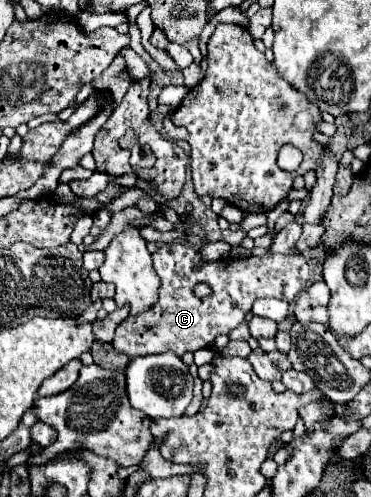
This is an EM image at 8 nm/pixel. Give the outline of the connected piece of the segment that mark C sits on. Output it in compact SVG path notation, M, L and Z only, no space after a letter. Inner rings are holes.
M161 244L161 248L153 254L153 264L155 272L161 278L161 288L159 288L159 302L149 308L145 314L139 314L137 318L127 318L123 320L113 338L113 348L115 352L127 354L129 358L133 356L145 356L145 354L161 354L161 352L175 352L177 356L183 356L185 352L195 352L199 348L209 348L213 340L219 334L229 334L235 326L239 326L245 320L245 314L251 310L251 304L257 298L279 298L285 302L293 302L301 288L309 284L309 266L301 254L295 256L285 256L285 254L265 254L261 258L249 256L241 260L217 260L217 262L203 262L201 254L187 246L187 244ZM195 284L207 284L211 288L209 298L197 298L193 288Z

